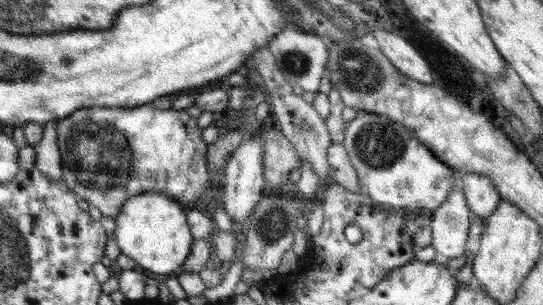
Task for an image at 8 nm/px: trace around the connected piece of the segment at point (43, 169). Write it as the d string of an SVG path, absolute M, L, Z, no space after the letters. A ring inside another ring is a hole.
M60 121L45 124L41 141L32 145L35 151L34 167L52 181L63 179L63 158L57 138L57 125L59 124Z

